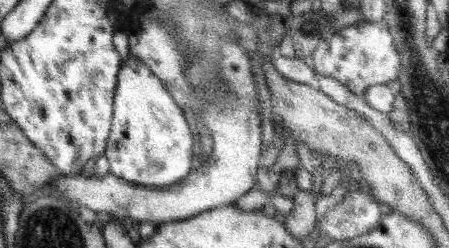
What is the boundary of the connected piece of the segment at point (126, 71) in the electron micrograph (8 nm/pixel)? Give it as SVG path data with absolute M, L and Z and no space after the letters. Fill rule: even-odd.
M128 55L127 61L122 61L118 71L116 91L113 97L113 116L111 128L106 142L105 155L110 162L109 174L132 182L134 185L152 188L165 188L180 182L192 171L193 135L183 111L178 107L172 95L164 89L162 81L134 55Z

